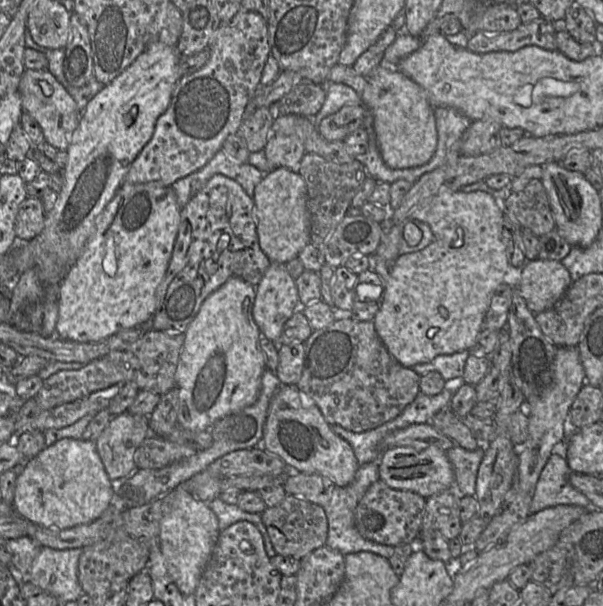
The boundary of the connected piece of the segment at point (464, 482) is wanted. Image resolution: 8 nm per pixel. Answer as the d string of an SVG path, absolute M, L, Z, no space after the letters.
M459 445L446 451L455 476L455 492L459 496L475 496L478 469L486 447L469 451Z

